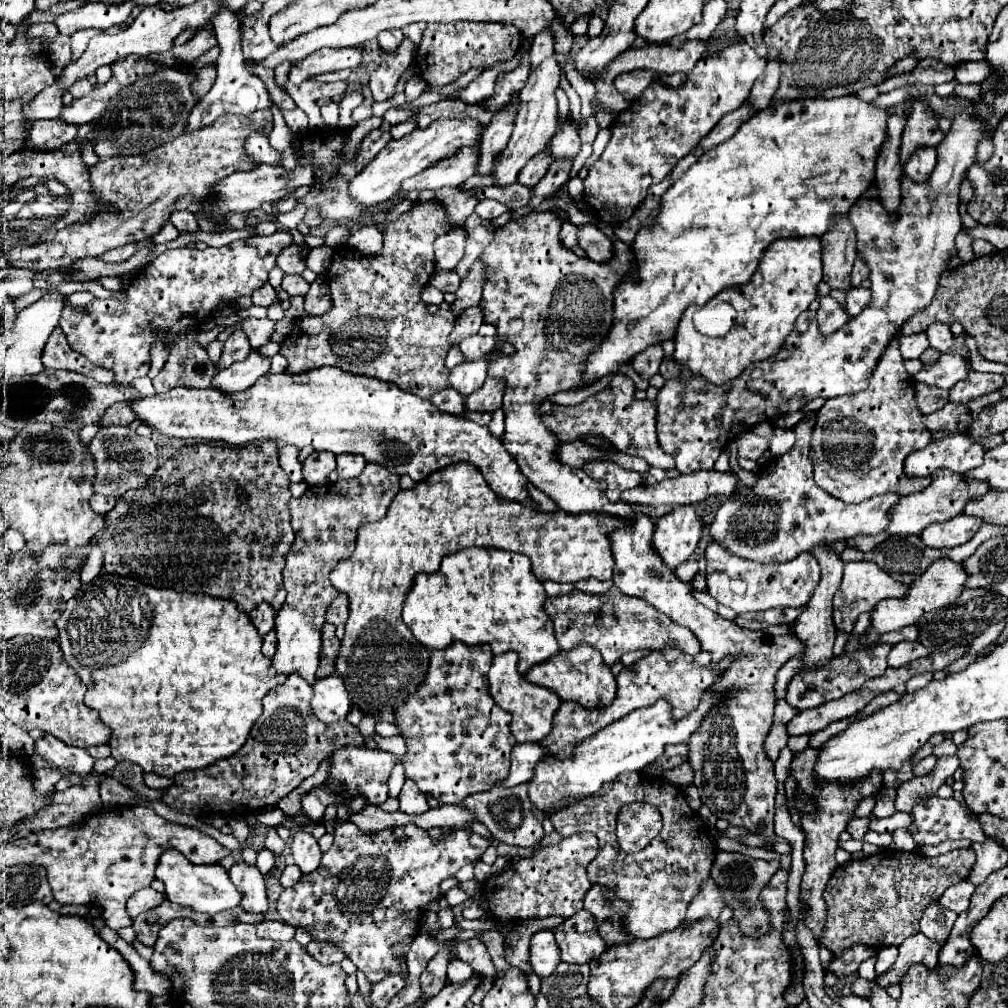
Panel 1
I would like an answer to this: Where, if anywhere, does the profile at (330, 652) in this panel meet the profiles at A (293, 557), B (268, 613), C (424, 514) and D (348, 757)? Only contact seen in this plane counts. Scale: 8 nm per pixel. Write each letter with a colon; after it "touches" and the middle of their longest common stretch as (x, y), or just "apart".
A: touches (321, 643)
B: apart
C: touches (337, 655)
D: apart

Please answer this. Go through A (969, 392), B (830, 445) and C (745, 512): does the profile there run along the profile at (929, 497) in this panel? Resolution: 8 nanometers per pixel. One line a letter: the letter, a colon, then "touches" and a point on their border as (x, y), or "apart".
A: apart
B: touches (916, 492)
C: touches (880, 530)

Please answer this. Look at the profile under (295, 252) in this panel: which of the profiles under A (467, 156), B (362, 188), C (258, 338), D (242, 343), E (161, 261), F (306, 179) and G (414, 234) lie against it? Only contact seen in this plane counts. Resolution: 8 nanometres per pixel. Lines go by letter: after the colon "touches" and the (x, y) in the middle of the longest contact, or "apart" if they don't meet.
A: apart
B: apart
C: apart
D: apart
E: touches (281, 251)
F: apart
G: apart

